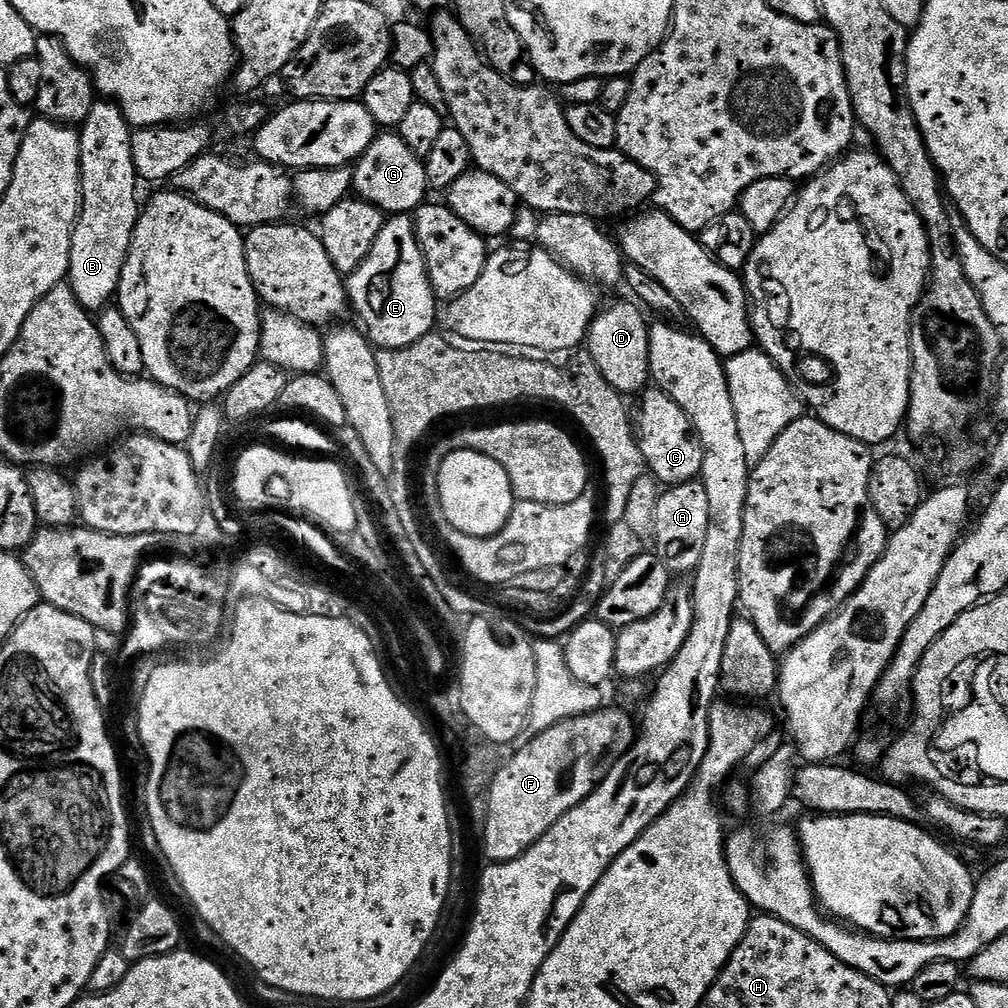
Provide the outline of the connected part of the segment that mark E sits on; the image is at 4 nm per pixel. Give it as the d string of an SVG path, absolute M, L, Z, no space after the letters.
M392 214L385 219L382 234L374 238L366 262L347 277L346 287L351 311L360 315L359 323L377 349L410 346L438 324L438 297L432 290L411 215Z

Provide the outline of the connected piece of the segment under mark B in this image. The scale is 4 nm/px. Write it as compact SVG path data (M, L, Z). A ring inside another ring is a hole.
M108 98L97 99L79 133L80 216L72 235L66 280L80 305L96 314L109 307L120 291L122 266L126 266L142 200L136 197L138 177L134 170L134 154L130 154L133 129L119 104Z

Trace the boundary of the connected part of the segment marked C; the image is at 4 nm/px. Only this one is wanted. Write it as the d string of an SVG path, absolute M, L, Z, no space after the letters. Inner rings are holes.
M655 386L645 388L633 400L636 401L630 404L632 435L636 438L645 469L664 486L693 483L702 470L702 446L682 406Z

